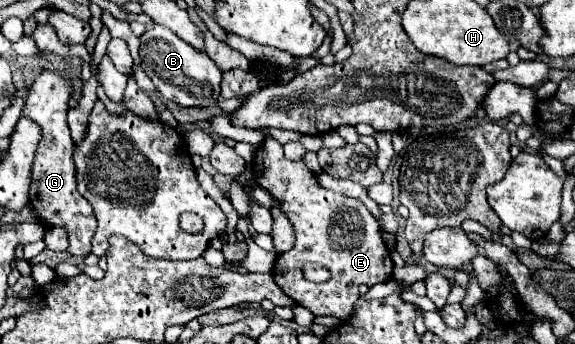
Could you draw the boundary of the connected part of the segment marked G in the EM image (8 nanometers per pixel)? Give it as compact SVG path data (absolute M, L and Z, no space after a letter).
M42 69L30 87L30 95L26 97L22 115L36 121L42 127L42 139L32 165L30 205L46 225L66 227L70 239L68 251L72 255L88 255L92 249L90 241L96 231L96 217L88 201L76 189L76 165L72 159L74 141L66 123L66 113L70 109L68 101L72 99L72 91L72 81L68 77L50 69Z

